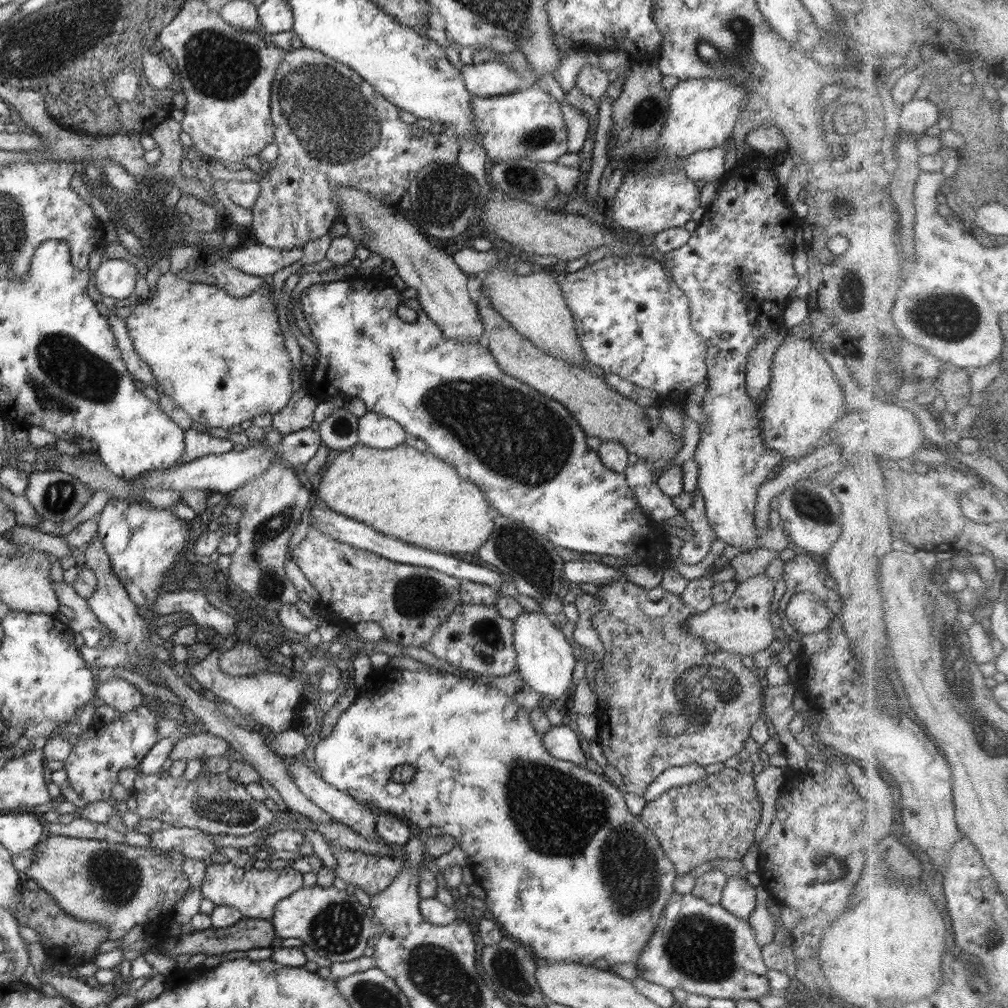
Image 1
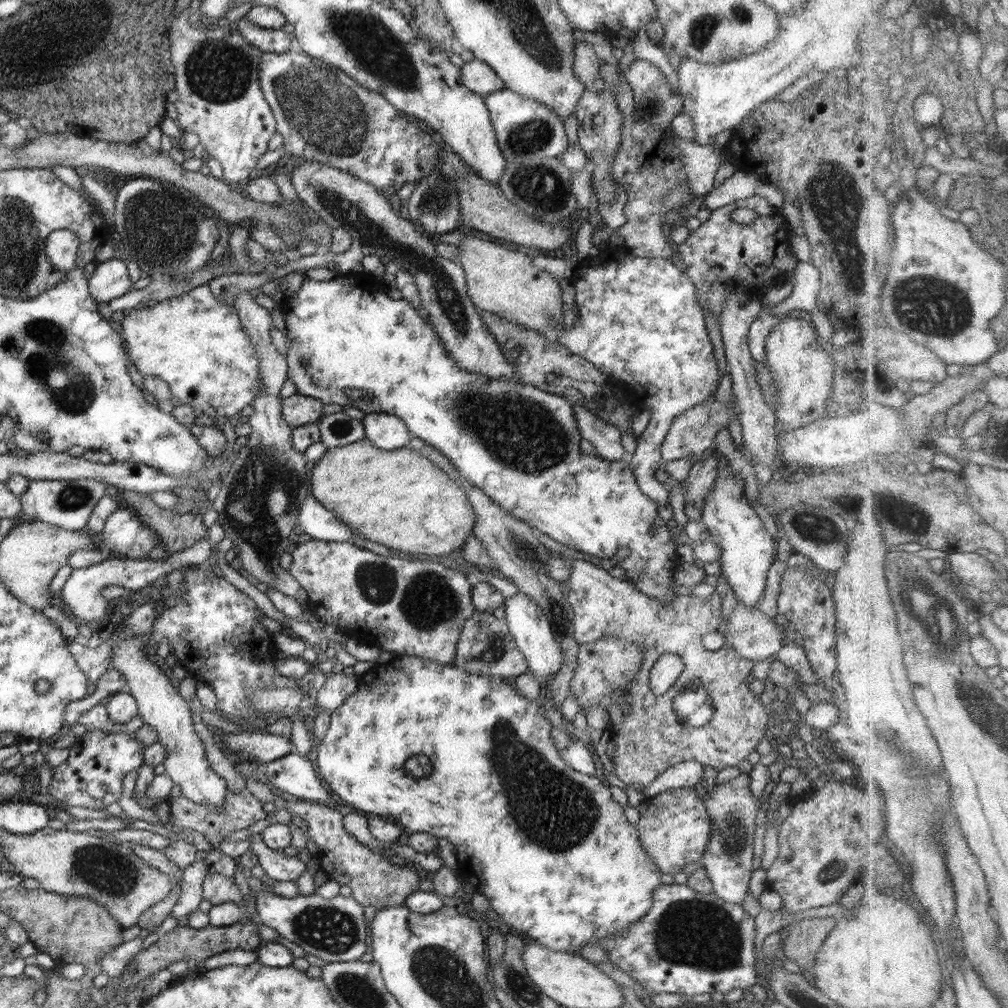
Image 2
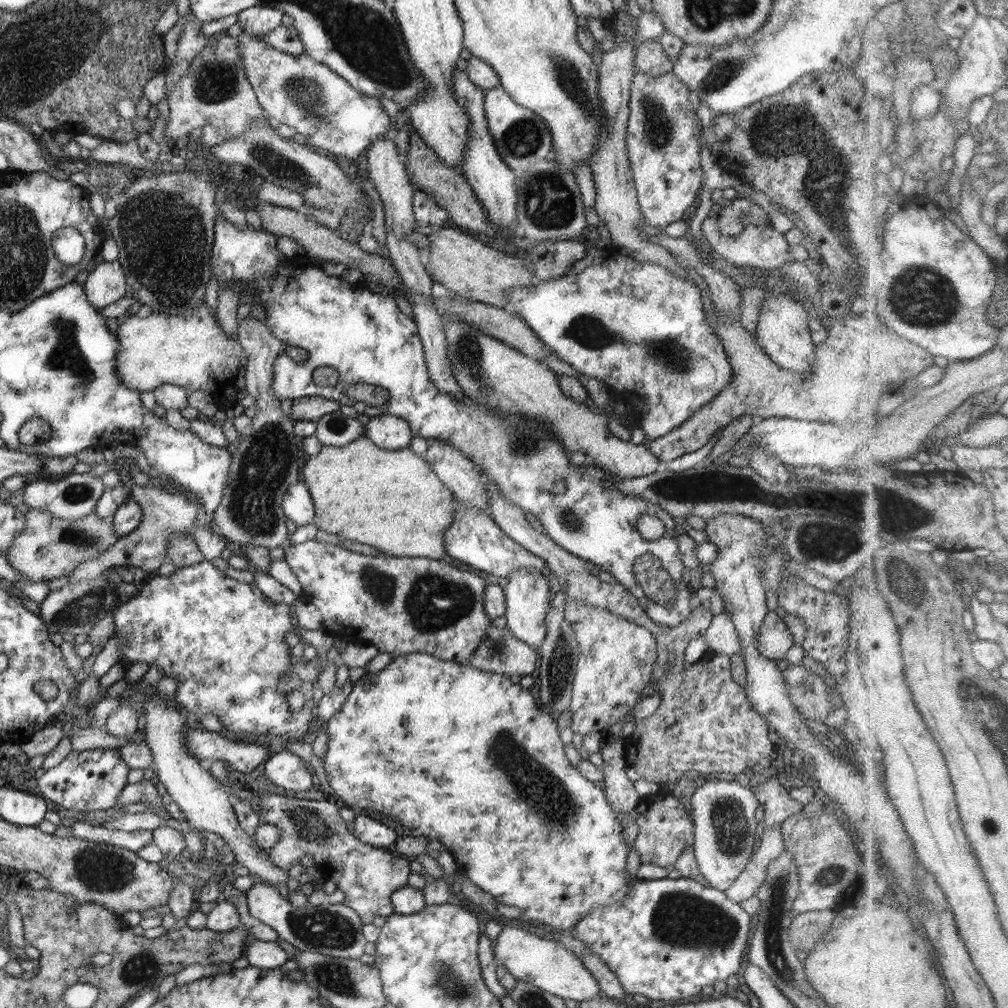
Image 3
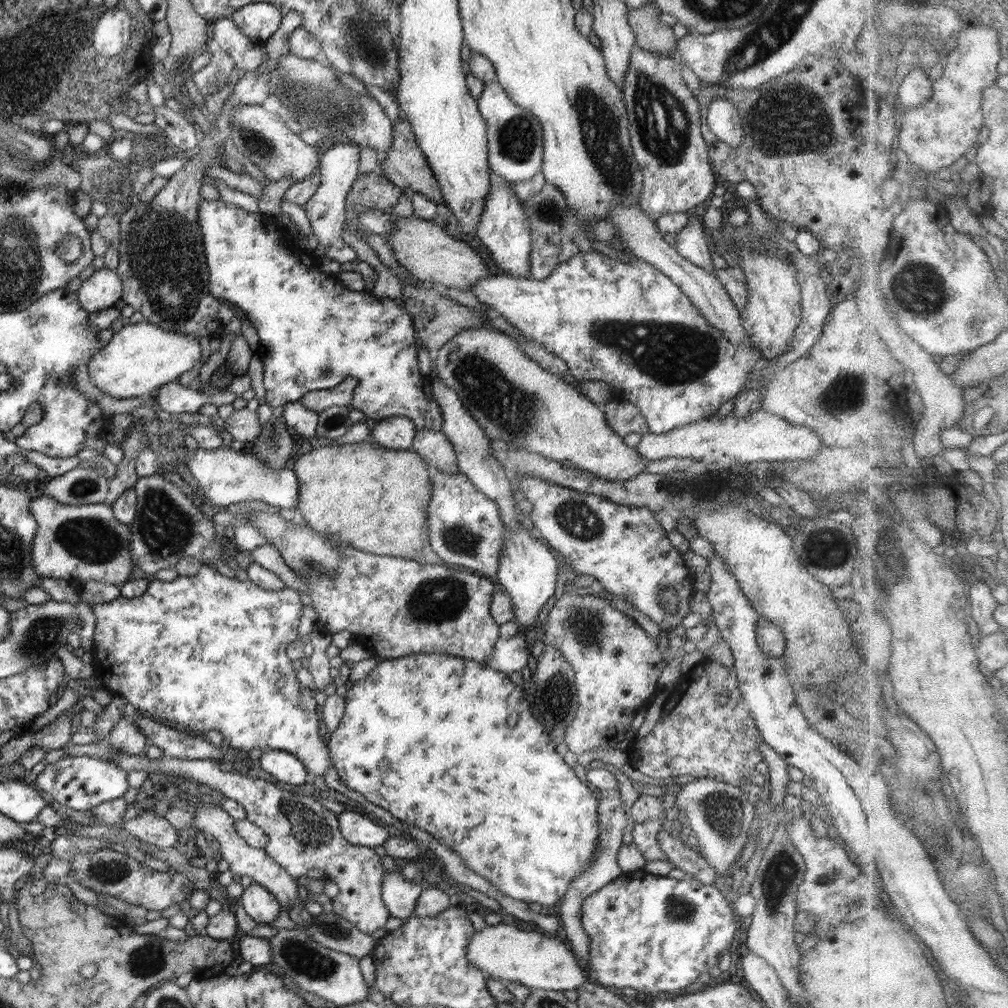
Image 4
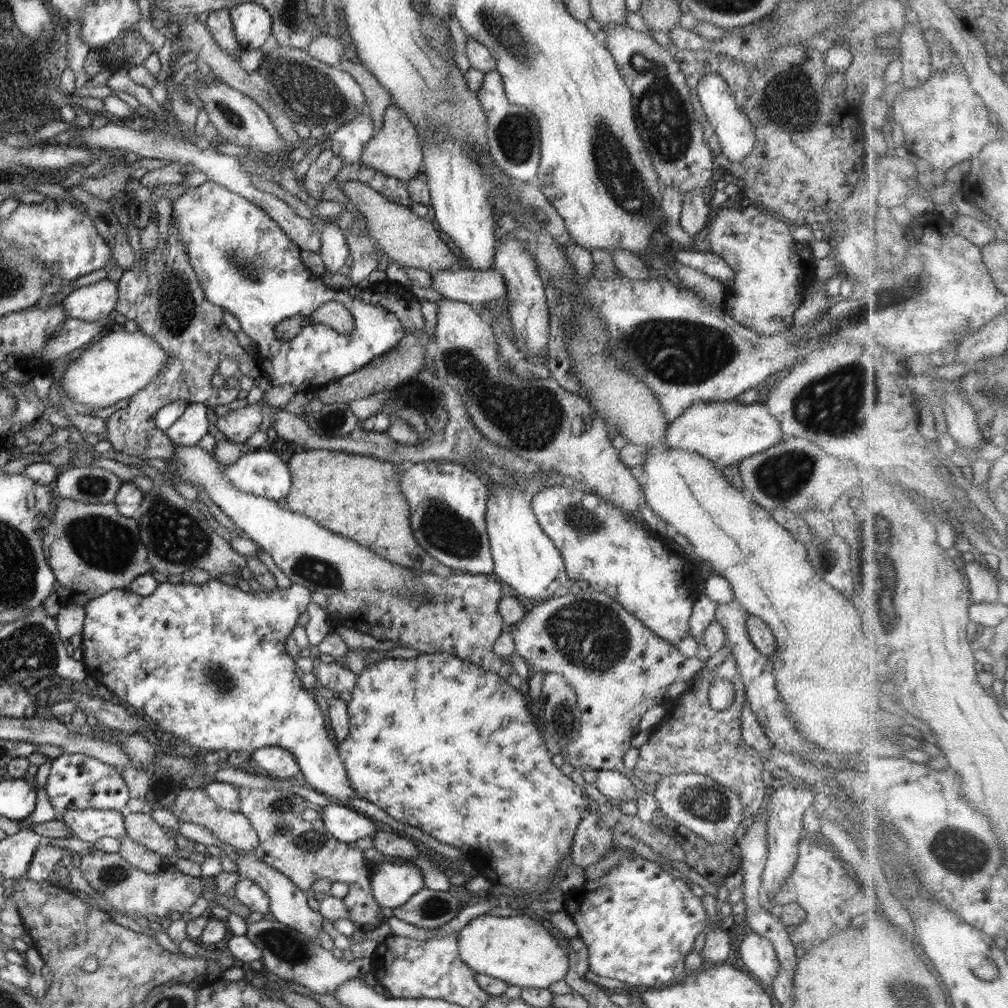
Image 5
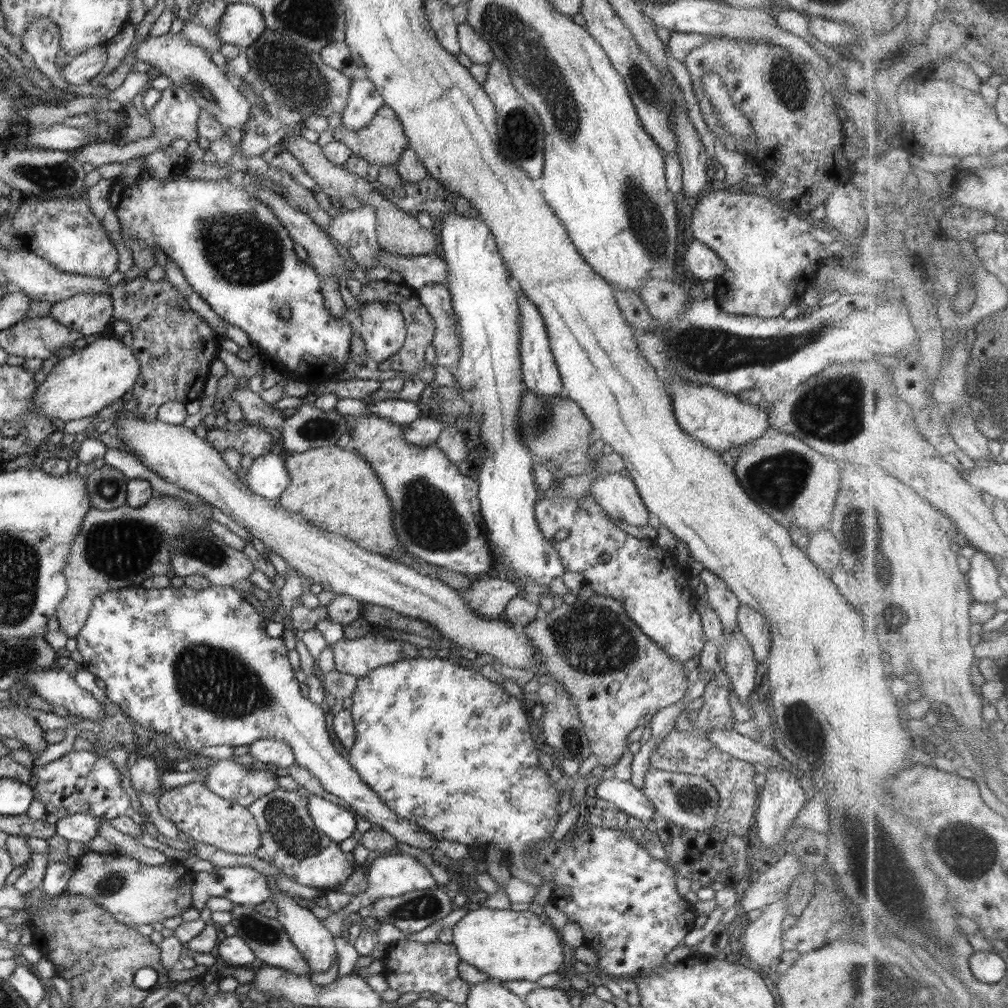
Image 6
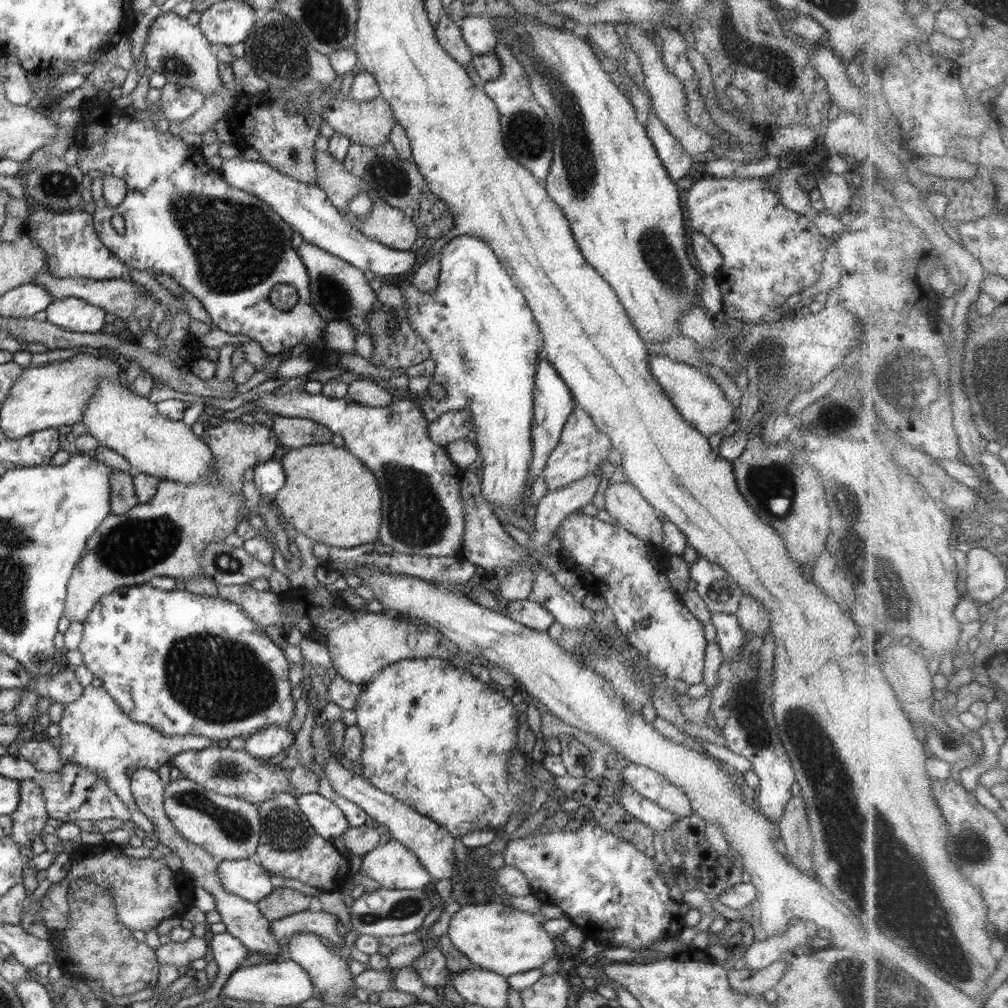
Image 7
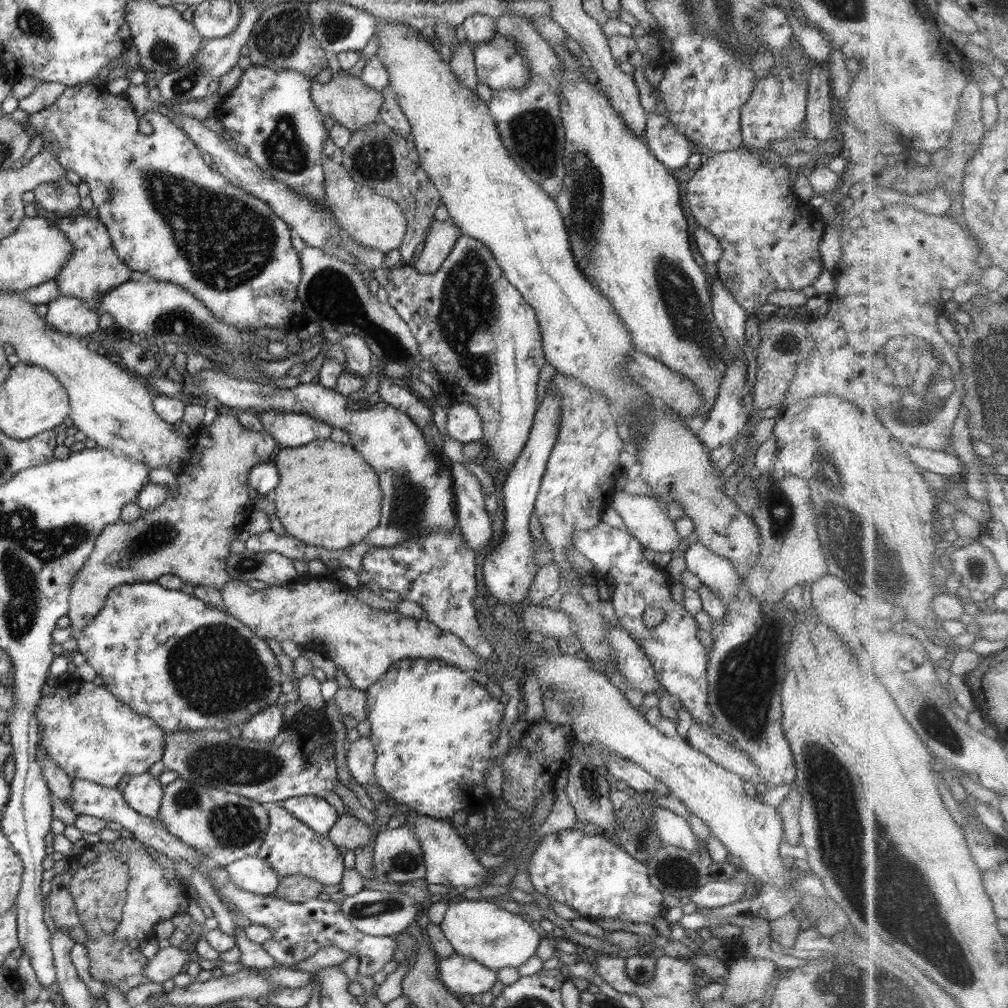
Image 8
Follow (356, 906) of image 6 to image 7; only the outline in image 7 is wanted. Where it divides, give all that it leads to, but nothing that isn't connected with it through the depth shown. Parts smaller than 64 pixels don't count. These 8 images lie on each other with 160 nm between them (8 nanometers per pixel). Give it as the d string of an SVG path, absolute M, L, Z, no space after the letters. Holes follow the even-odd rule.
M392 838L361 856L355 863L355 871L379 882L381 888L390 890L423 889L432 880L416 855ZM302 911L294 913L278 920L271 920L270 930L274 938L284 942L299 932L308 932L318 936L326 936L330 940L343 947L348 941L337 933L337 924L340 919L334 914L321 911Z

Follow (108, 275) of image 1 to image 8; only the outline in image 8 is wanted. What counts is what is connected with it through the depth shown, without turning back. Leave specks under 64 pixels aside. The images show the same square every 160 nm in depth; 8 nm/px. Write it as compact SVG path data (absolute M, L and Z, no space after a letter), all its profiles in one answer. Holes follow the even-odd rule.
M60 295L47 305L44 317L56 331L80 338L98 330L100 313L79 298Z

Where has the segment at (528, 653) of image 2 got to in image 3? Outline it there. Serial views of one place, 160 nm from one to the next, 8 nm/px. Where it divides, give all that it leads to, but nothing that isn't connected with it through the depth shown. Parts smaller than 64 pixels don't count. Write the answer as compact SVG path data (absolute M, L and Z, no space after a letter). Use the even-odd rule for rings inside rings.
M518 570L512 572L508 578L508 584L504 586L506 611L504 616L507 620L507 629L518 640L525 642L536 649L542 644L546 636L546 609L548 609L548 599L555 591L555 583L551 577L544 576L542 572L532 572L532 570Z

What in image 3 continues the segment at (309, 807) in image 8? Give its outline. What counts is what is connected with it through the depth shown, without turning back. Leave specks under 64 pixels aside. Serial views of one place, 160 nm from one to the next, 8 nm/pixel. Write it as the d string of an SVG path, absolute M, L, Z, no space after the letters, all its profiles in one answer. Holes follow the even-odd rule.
M358 813L347 827L358 840L379 849L391 850L399 837L392 828L372 820L366 813Z

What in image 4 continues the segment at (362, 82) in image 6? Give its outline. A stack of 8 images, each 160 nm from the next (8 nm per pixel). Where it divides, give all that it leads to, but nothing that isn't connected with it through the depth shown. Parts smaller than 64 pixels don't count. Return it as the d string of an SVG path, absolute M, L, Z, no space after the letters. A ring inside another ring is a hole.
M345 138L343 142L326 146L320 153L320 185L314 196L303 204L311 224L312 234L318 240L318 245L312 254L319 258L331 258L340 263L357 259L356 252L344 242L341 234L347 211L346 194L350 192L350 188L358 176L360 148L361 146L357 142Z

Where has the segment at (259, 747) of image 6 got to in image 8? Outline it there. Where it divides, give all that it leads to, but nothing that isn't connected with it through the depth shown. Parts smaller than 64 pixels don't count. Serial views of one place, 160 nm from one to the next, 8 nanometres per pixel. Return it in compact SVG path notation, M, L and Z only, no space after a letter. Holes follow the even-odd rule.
M276 702L250 715L240 726L241 736L258 742L271 741L285 727L283 710Z

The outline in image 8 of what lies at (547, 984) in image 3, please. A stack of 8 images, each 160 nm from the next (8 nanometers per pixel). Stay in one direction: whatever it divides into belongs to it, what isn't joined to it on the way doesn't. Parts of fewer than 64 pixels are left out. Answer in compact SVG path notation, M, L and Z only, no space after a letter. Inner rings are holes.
M462 898L449 902L439 927L443 931L444 936L451 942L456 953L470 957L476 962L487 966L490 970L496 971L501 968L508 968L508 966L518 968L521 964L524 964L530 956L536 953L540 939L544 936L543 932L535 924L527 920L527 917L502 909L488 899Z

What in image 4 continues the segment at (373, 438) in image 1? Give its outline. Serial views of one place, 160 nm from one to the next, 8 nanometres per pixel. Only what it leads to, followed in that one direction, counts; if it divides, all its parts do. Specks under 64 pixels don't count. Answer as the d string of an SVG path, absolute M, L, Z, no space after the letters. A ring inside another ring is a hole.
M390 417L377 421L370 432L380 446L407 451L414 444L417 428L410 418Z

